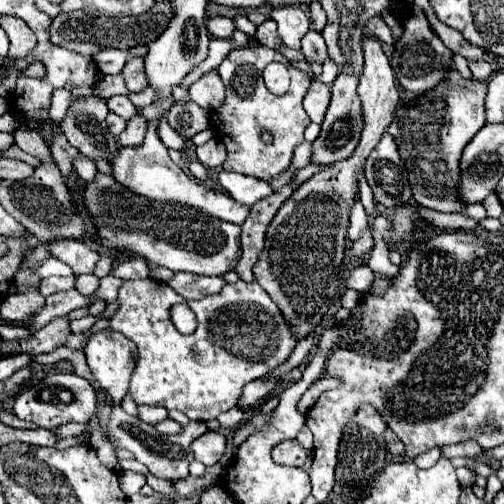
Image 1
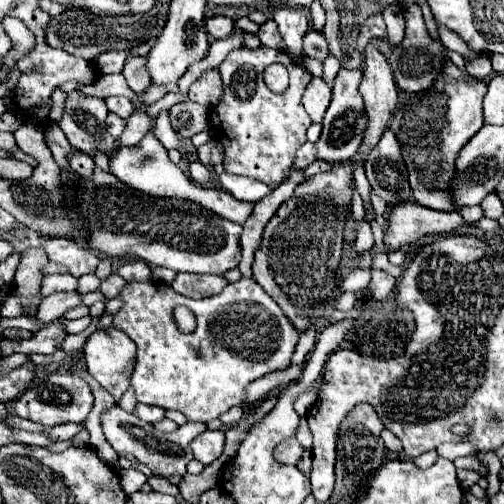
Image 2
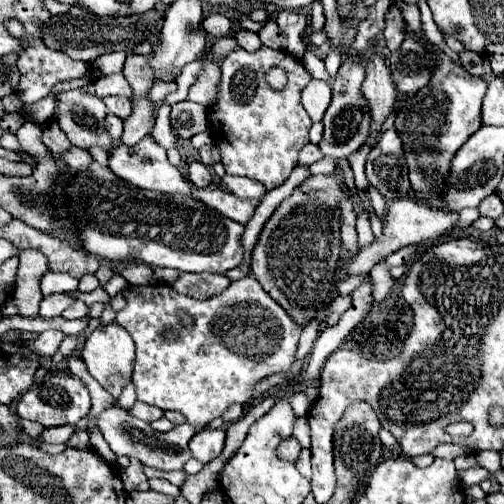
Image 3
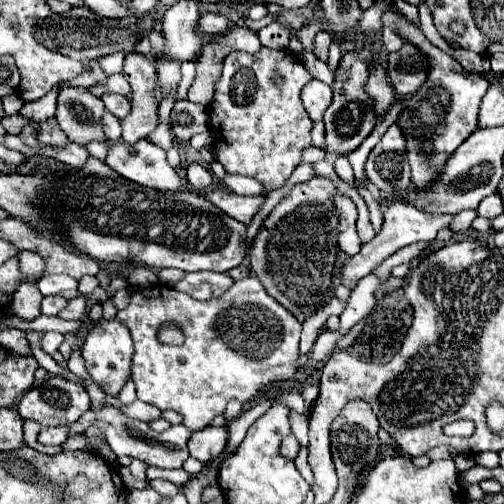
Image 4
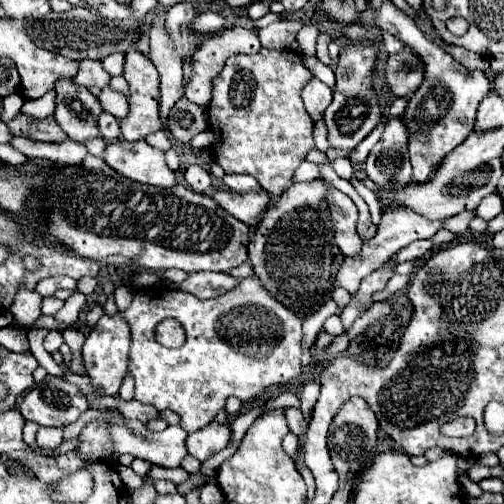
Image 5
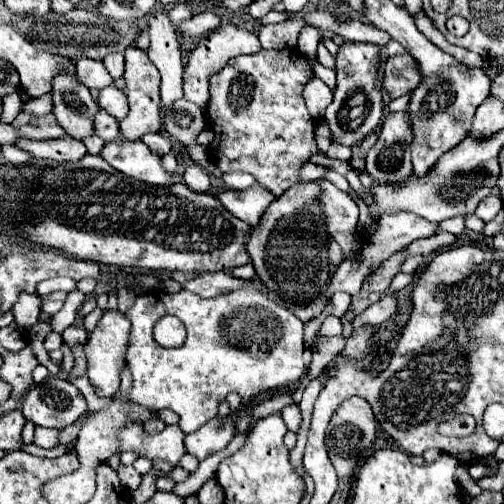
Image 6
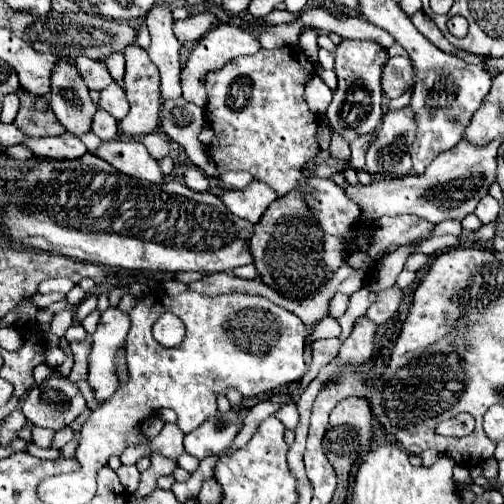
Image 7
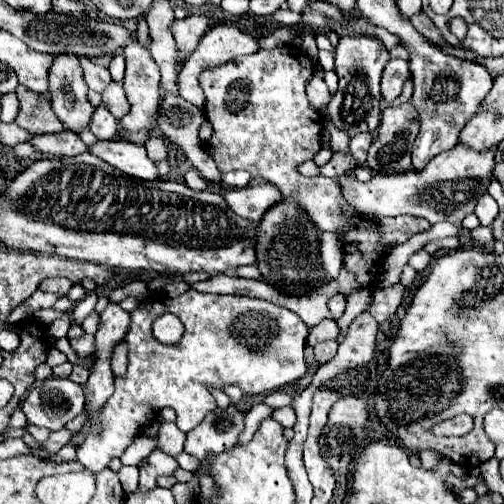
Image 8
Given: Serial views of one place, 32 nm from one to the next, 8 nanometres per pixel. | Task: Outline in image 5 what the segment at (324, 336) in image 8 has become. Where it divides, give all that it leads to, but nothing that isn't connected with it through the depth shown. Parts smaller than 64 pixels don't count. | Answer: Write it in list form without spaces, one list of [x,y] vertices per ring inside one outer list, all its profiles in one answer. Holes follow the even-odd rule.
[[[330,316],[326,322],[324,322],[324,328],[322,332],[330,334],[330,336],[340,336],[342,334],[342,322],[338,316]]]

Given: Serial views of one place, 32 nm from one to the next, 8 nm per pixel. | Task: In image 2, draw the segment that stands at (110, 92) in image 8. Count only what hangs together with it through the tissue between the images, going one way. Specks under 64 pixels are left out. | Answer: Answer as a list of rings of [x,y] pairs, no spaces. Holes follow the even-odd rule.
[[[110,96],[104,102],[106,102],[106,106],[108,106],[110,112],[114,112],[116,116],[120,116],[124,120],[128,116],[132,116],[132,112],[134,112],[134,104],[128,98],[124,98],[124,96]]]

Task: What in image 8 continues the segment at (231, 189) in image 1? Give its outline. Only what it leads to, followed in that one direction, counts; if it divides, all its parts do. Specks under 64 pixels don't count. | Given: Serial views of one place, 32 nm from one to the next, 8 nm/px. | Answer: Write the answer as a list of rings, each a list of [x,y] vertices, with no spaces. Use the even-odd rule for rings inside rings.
[[[228,172],[224,174],[224,184],[228,184],[230,188],[244,188],[250,182],[250,174],[248,172]]]

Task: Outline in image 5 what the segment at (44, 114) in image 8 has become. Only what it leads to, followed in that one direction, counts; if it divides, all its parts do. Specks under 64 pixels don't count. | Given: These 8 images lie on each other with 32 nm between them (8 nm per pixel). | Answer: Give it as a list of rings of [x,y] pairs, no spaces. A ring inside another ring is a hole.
[[[18,114],[14,120],[10,120],[6,124],[8,124],[8,128],[12,128],[12,132],[16,136],[24,136],[24,138],[38,140],[38,142],[62,142],[66,138],[66,132],[56,124],[54,116],[38,120],[32,116]]]

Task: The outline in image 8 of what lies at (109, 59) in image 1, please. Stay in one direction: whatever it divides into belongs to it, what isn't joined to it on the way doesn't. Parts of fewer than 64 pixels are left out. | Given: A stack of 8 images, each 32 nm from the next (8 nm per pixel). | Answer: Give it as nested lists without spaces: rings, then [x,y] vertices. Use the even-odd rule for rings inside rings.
[[[120,54],[114,56],[108,70],[110,70],[114,82],[122,82],[122,78],[124,78],[124,56],[120,56]]]

